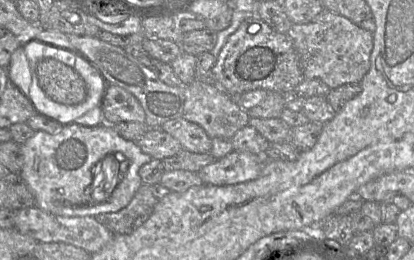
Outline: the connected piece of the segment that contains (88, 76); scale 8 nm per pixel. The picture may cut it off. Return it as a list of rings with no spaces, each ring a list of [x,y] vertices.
[[[36,41],[29,42],[26,45],[25,54],[31,71],[29,100],[37,113],[64,123],[75,121],[76,118],[83,116],[95,107],[101,106],[102,96],[107,91],[107,87],[102,75],[85,56],[82,54],[73,55]]]

